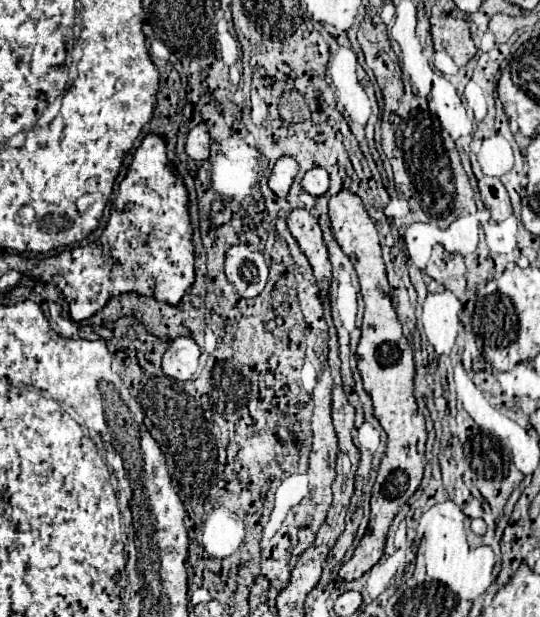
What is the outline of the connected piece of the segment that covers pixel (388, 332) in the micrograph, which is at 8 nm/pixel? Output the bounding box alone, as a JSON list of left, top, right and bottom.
[330,190,426,580]

